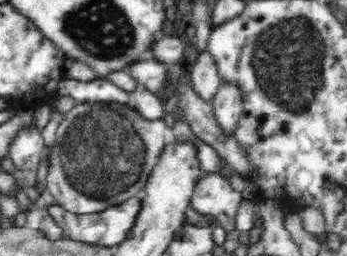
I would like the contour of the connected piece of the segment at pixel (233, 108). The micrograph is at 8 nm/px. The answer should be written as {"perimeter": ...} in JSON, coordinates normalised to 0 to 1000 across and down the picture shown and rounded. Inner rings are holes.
{"perimeter":[[[637,324],[608,406],[637,520],[666,527],[677,512],[697,441],[692,352],[660,324]]]}

